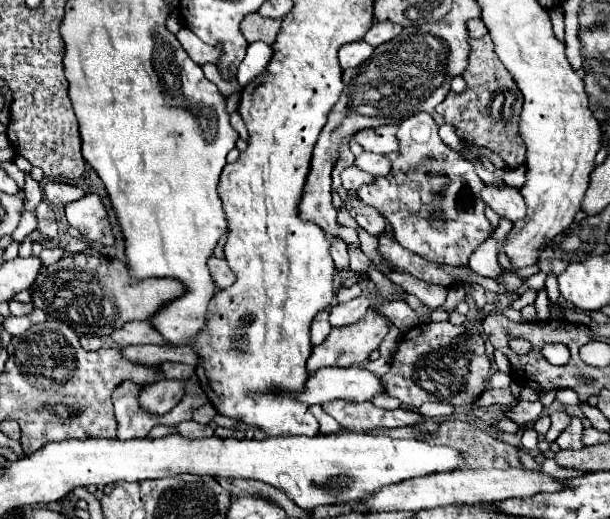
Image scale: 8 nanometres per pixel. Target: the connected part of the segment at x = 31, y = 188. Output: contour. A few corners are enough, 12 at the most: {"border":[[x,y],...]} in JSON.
{"border":[[25,175],[25,209],[37,215],[43,199],[39,183]]}

